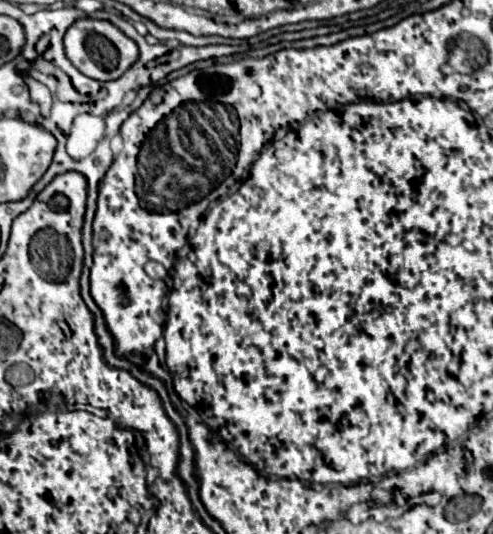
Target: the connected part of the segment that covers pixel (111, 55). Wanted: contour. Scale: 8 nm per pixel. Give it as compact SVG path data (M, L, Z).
M83 18L77 20L65 34L65 52L71 64L85 76L99 80L99 82L109 82L121 78L139 58L139 48L137 44L127 38L117 26L105 20L91 20Z

